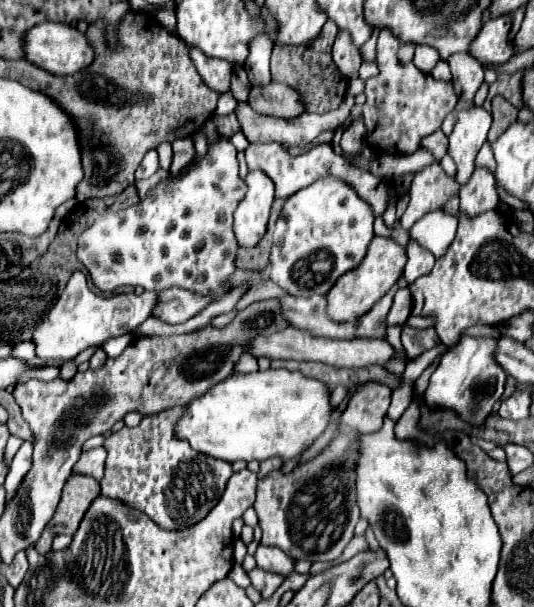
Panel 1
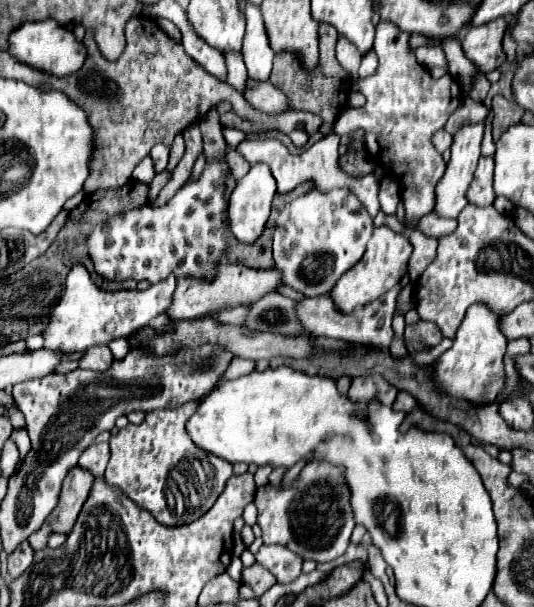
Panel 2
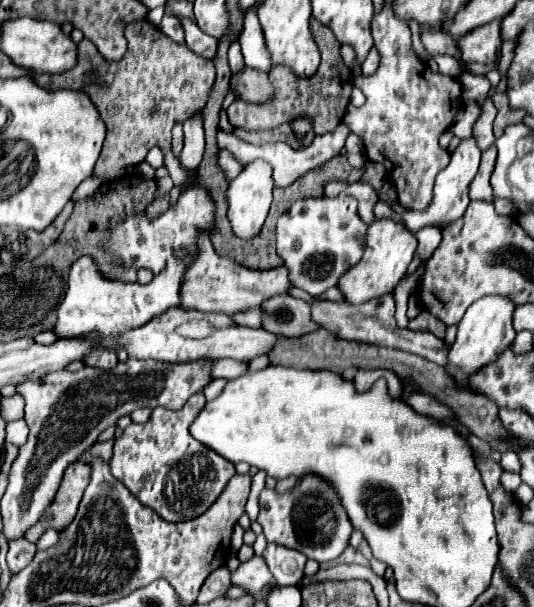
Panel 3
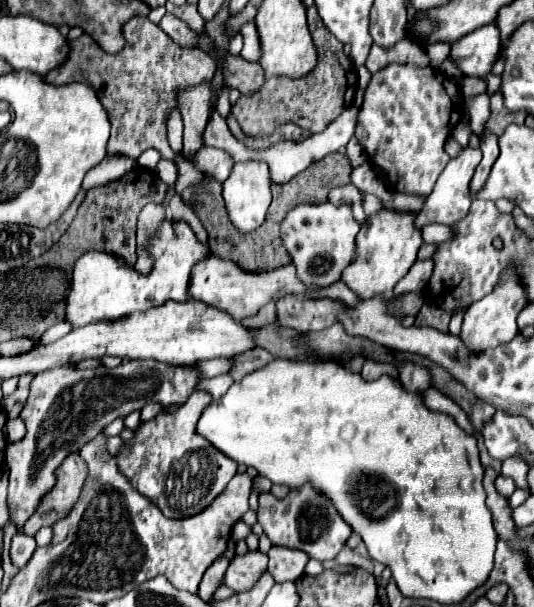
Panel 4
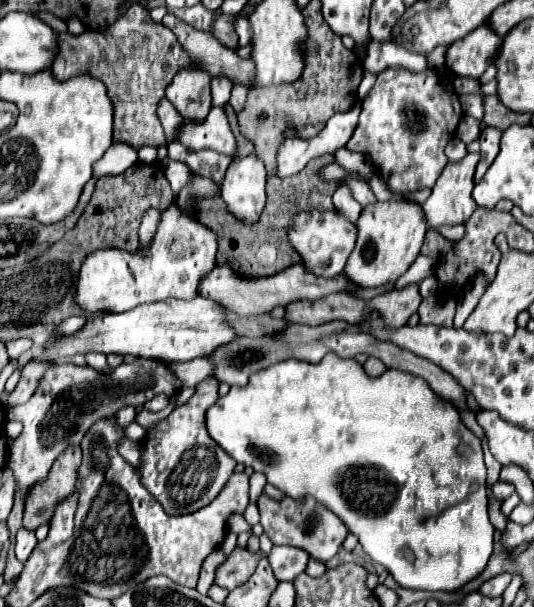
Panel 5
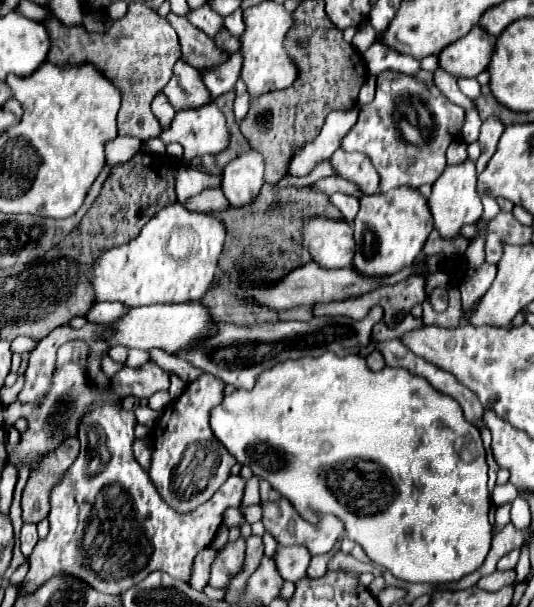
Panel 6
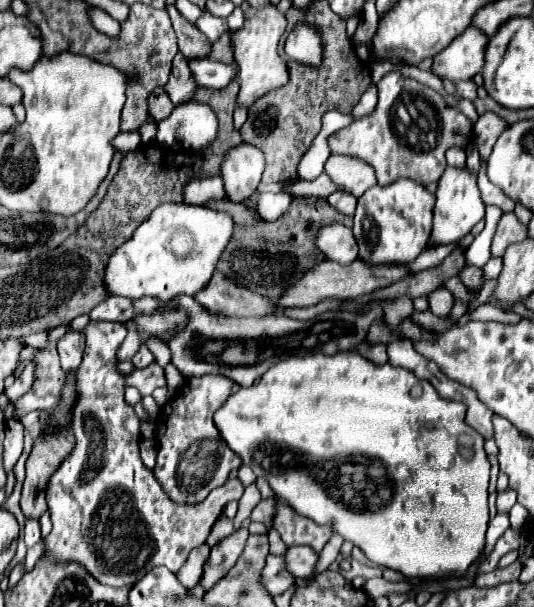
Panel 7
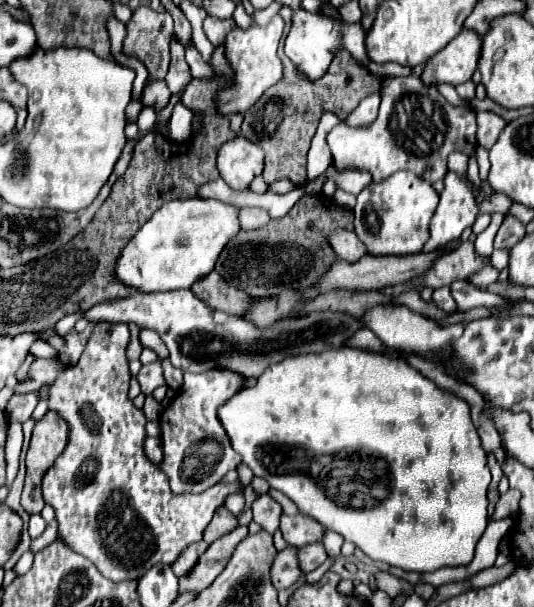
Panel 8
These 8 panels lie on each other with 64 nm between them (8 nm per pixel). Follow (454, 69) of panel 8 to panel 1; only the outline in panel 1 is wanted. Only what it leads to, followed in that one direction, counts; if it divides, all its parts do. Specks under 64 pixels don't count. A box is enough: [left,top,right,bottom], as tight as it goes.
[470,16,514,66]

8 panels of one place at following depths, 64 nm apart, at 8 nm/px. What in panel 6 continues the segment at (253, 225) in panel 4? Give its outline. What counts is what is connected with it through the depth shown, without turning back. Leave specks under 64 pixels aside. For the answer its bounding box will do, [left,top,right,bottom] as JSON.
[222,150,264,208]

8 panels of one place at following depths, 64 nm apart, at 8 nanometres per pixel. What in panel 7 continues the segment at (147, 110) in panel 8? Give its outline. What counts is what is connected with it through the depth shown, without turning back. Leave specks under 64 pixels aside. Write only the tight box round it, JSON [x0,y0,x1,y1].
[140,116,156,144]

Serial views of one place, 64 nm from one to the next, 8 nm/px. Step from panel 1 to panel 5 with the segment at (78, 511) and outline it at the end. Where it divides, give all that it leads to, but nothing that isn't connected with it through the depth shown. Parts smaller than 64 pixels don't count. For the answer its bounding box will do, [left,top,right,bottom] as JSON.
[24,444,82,530]

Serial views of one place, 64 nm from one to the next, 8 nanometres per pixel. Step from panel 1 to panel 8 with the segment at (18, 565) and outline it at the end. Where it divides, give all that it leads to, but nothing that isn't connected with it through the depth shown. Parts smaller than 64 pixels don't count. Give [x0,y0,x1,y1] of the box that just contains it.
[28,514,46,538]

